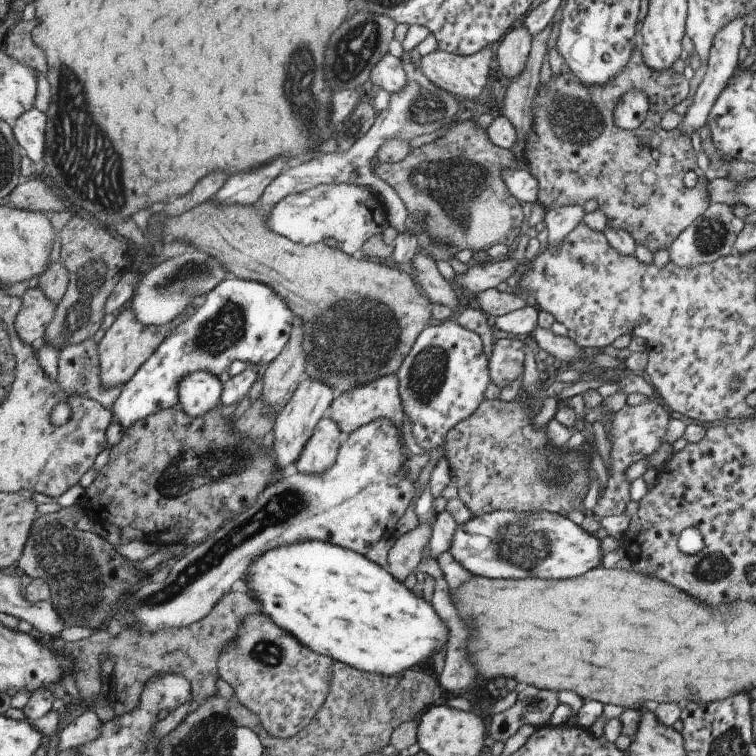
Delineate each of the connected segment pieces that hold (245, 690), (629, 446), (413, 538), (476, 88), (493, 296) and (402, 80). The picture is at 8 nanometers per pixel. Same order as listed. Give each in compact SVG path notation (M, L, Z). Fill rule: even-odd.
M261 612L245 618L237 642L221 654L219 666L221 680L233 688L247 708L259 714L269 734L291 738L307 728L325 706L331 692L335 658L311 650Z
M653 398L651 402L645 402L641 406L629 406L623 404L623 408L619 412L615 412L613 422L609 426L607 440L609 440L609 454L611 454L611 464L609 464L609 476L605 482L603 492L599 494L595 506L591 508L591 516L595 516L597 520L605 518L605 516L619 516L625 512L627 502L631 500L631 482L625 480L625 470L641 460L641 458L649 458L651 454L655 454L661 446L661 442L665 440L665 432L667 432L667 422L673 418L673 414L669 414L669 410L657 400Z
M427 520L417 528L405 532L403 536L395 538L395 544L387 554L385 570L403 584L403 580L409 574L415 574L415 568L421 562L421 550L425 548L429 538L431 538L431 528Z
M487 46L483 50L479 50L477 54L471 54L471 56L457 56L457 54L451 54L451 52L445 52L445 50L433 50L431 54L427 56L421 56L419 60L419 70L439 88L443 88L445 92L453 94L459 102L463 100L471 100L475 96L481 94L481 90L485 88L487 80L493 76L491 68L489 68L489 62L493 58L493 52L495 52L495 46Z
M495 288L475 294L475 300L473 300L473 302L477 302L479 310L481 310L489 320L495 320L495 318L505 316L505 314L509 314L509 312L515 312L515 310L525 308L523 298L515 296L513 292L499 292L499 290L495 290Z
M389 52L377 62L373 72L369 74L369 88L371 90L383 88L389 94L397 94L405 88L405 84L407 84L407 74L405 74L403 62Z

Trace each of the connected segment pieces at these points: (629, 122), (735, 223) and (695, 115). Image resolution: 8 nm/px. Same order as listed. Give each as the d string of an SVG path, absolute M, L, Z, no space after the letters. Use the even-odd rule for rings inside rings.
M631 90L623 94L613 110L615 126L623 130L635 130L637 126L641 126L647 116L647 104L649 98L647 94L643 94L643 90Z
M711 204L701 216L697 216L669 246L669 262L681 266L681 268L689 268L689 266L699 266L701 262L715 262L719 258L725 258L729 254L733 254L733 242L735 236L741 232L743 228L743 220L735 216L735 212L731 212L729 206L725 204Z
M739 18L739 20L729 22L721 32L715 34L713 44L711 44L711 50L709 50L709 58L707 58L705 76L703 76L701 84L697 86L697 90L693 92L693 102L691 102L687 114L683 116L681 124L679 124L679 130L681 130L687 138L691 138L693 132L701 130L701 126L707 124L707 114L709 114L715 98L719 96L719 92L723 90L723 86L729 82L729 78L733 76L735 68L739 66L739 64L737 64L737 52L739 52L739 46L741 46L741 30L745 28L745 24L747 24L747 20L745 20L745 18Z

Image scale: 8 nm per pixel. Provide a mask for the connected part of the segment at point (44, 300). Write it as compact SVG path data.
M39 286L27 290L23 300L25 302L17 318L17 332L23 342L37 346L45 338L51 322L57 318L59 304L51 300L49 294Z

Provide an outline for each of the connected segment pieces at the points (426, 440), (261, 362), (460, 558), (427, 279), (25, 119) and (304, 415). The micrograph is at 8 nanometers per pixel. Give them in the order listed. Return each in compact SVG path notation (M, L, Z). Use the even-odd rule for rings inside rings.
M455 316L445 322L427 324L425 330L417 336L417 342L413 344L409 356L405 358L401 368L395 372L395 376L399 378L399 394L401 394L401 402L405 404L405 414L409 416L409 422L411 422L413 438L423 450L443 446L445 434L477 410L477 406L485 398L487 386L491 384L489 358L481 350L481 338L475 332L461 328Z
M229 276L207 294L195 316L173 330L157 354L125 384L123 396L113 408L113 422L119 422L125 430L149 416L175 408L181 402L181 382L193 372L209 370L219 376L227 372L235 360L257 364L265 370L285 352L285 346L289 346L295 322L297 314L289 302L269 284Z
M495 510L489 514L473 516L463 526L459 526L451 538L447 552L451 554L453 560L457 560L457 564L461 564L467 572L471 572L471 576L487 576L489 580L523 580L523 578L533 578L533 576L551 578L551 580L569 580L569 578L583 576L585 572L601 566L603 556L601 556L599 544L601 540L597 540L593 534L585 532L581 526L573 524L571 520L567 520L567 516L551 514L547 510L531 512L531 514ZM469 548L475 550L473 554L477 554L477 558L485 558L485 560L493 558L495 566L491 570L469 570Z
M415 254L411 258L411 268L413 268L411 278L421 286L421 290L427 294L427 298L433 302L433 306L445 304L445 306L453 308L453 306L457 306L457 302L459 304L463 302L459 298L459 294L455 292L455 288L439 274L433 258Z
M33 108L31 112L23 114L17 124L15 124L15 134L17 140L23 146L23 152L29 156L29 160L33 160L39 168L43 166L43 158L45 158L45 150L47 150L47 114Z
M305 378L303 384L299 386L299 390L295 392L295 396L291 398L291 402L279 412L277 418L277 426L275 426L275 440L273 440L273 452L275 458L279 462L279 474L283 474L283 468L289 466L291 462L297 464L301 460L301 454L305 452L305 446L309 444L309 440L313 438L317 426L321 424L321 420L325 416L329 416L329 410L333 406L333 402L337 400L337 392L333 386L329 386L323 380L315 380L315 378Z

